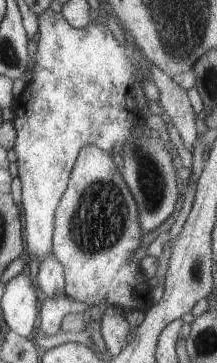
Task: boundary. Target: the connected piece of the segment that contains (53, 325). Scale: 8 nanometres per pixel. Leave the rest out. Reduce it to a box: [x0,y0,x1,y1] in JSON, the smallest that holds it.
[38,293,86,335]

